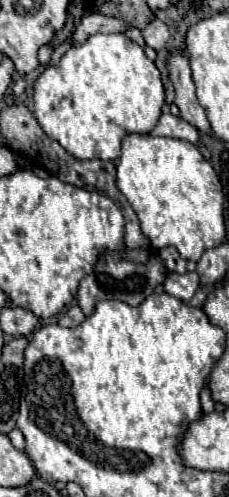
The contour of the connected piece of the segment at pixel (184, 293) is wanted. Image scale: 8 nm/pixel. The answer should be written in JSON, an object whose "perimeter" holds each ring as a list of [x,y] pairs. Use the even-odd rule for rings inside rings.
{"perimeter":[[[187,271],[187,273],[167,273],[163,287],[169,295],[181,299],[181,301],[189,301],[193,297],[193,293],[199,287],[199,275],[195,271]]]}

